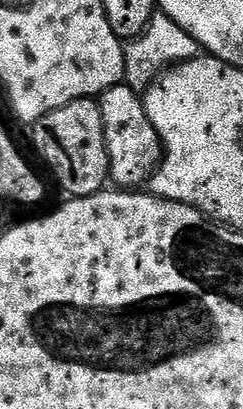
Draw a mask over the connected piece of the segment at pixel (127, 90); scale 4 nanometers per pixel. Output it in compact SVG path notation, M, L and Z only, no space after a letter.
M122 82L101 93L99 103L103 114L105 141L109 155L109 175L112 183L121 190L140 189L157 171L163 155L161 139L155 126L151 126L147 118L142 97L128 84Z

